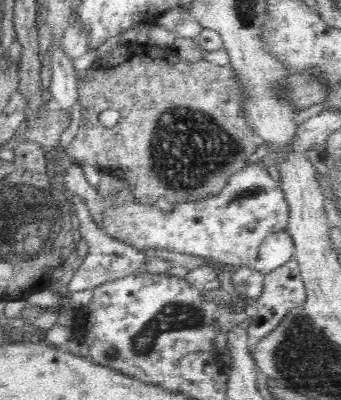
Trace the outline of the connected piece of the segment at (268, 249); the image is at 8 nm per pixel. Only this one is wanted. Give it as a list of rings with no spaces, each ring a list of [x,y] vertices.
[[[287,230],[273,233],[261,244],[258,260],[253,268],[262,275],[267,274],[290,262],[294,253],[294,243]]]

